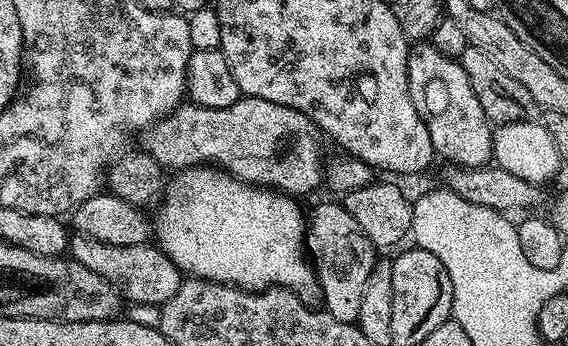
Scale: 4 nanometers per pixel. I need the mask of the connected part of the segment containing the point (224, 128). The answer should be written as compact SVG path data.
M242 96L238 98L235 104L231 104L227 108L203 108L202 106L195 106L192 104L182 104L175 107L169 114L161 117L158 122L154 122L148 130L140 135L139 141L142 142L140 142L140 145L143 147L145 153L152 156L162 168L169 169L170 166L170 171L173 172L191 166L203 166L208 164L226 170L228 174L233 174L236 178L241 178L244 182L251 182L255 186L264 186L266 188L280 190L290 196L309 194L317 185L320 187L323 182L323 157L321 158L322 139L319 137L317 126L310 118L303 116L303 112L299 112L295 108L287 108L283 104L271 104L271 100L259 100L258 98L247 98Z

